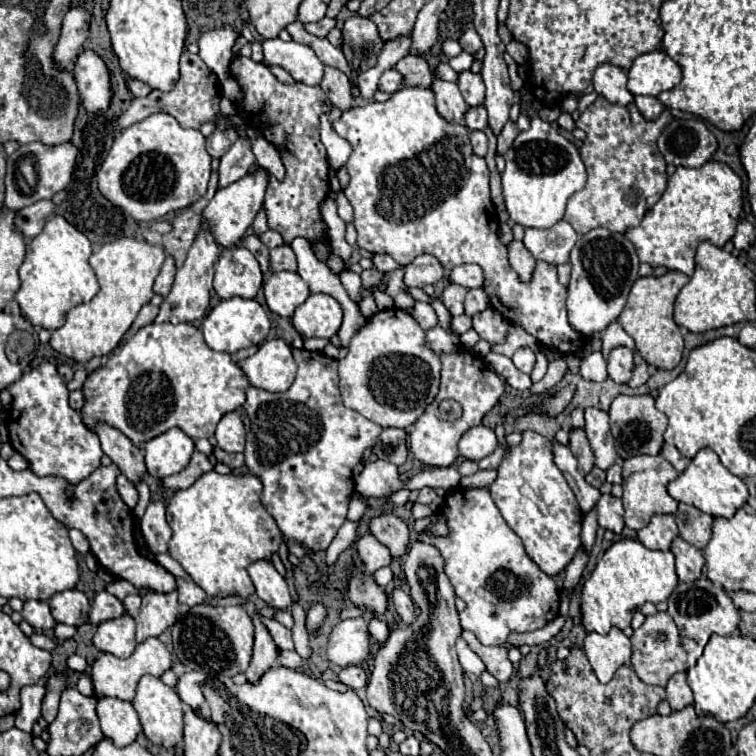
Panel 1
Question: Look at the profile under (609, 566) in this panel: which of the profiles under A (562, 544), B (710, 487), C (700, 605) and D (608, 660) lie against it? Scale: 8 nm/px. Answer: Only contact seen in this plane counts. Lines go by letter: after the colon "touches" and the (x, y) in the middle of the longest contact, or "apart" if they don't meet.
A: apart
B: apart
C: touches (672, 591)
D: touches (607, 632)

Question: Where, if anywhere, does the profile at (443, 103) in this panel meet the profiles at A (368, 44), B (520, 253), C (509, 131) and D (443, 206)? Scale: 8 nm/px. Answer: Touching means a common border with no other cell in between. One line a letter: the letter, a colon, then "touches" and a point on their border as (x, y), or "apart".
A: apart
B: apart
C: apart
D: touches (438, 112)

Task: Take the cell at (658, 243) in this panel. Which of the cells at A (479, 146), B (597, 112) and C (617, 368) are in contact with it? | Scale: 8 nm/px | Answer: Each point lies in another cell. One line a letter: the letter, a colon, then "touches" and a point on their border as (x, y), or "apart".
A: apart
B: touches (649, 208)
C: apart

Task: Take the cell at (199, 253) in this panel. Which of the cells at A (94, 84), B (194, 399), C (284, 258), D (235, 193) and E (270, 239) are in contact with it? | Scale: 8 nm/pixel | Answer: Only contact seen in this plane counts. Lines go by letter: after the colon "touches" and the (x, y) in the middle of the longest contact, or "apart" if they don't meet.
A: apart
B: touches (174, 323)
C: apart
D: touches (214, 236)
E: apart

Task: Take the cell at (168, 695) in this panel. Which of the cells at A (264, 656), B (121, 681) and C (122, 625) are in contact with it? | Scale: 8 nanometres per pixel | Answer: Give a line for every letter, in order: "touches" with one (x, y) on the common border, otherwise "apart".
A: apart
B: touches (140, 679)
C: apart

